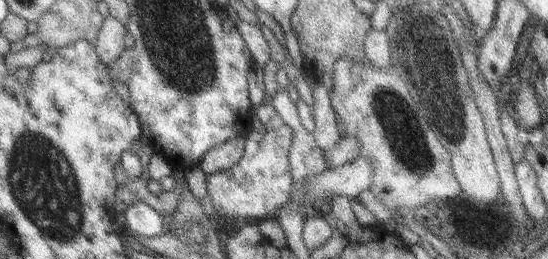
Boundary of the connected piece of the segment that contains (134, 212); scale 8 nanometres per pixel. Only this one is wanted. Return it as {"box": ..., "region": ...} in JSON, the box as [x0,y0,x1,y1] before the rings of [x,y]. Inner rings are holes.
{"box":[120,201,162,239],"region":[[[143,201],[131,203],[122,212],[124,221],[120,229],[128,239],[133,235],[156,237],[162,234],[162,216]]]}

